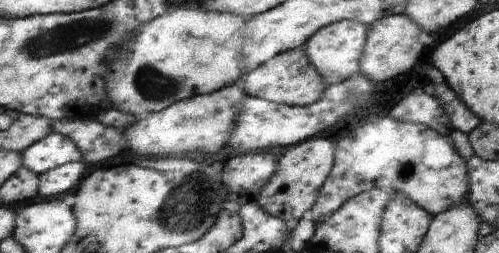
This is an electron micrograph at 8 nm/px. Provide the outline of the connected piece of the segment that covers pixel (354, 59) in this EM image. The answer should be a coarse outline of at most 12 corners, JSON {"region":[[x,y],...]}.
{"region":[[340,21],[303,46],[331,87],[359,73],[369,26]]}

